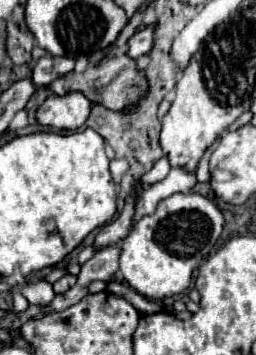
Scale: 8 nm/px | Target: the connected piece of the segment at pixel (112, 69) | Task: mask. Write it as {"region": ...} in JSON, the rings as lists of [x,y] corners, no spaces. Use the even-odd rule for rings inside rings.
{"region":[[[128,55],[108,57],[108,59],[104,59],[98,65],[90,65],[82,73],[76,73],[76,71],[66,73],[60,79],[52,81],[48,87],[56,95],[66,95],[70,91],[82,91],[92,103],[100,103],[100,105],[104,105],[108,109],[114,109],[114,111],[124,109],[124,107],[136,103],[146,93],[146,89],[148,89],[144,75],[140,73],[140,69],[136,69],[136,61],[130,59]]]}

